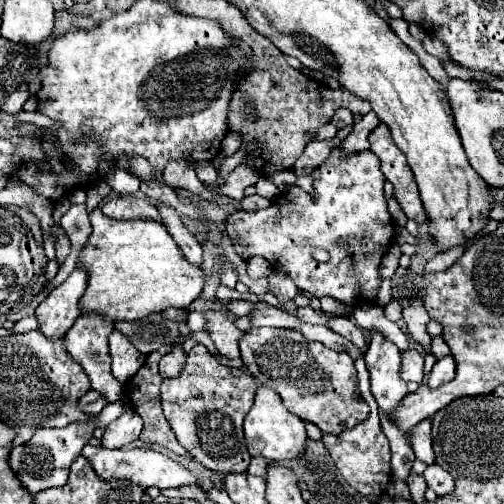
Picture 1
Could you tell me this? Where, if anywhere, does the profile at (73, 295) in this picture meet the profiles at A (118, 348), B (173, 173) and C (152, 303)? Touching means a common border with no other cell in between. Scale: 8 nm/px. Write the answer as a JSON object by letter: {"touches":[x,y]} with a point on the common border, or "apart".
{"A":"apart","B":"apart","C":{"touches":[85,288]}}

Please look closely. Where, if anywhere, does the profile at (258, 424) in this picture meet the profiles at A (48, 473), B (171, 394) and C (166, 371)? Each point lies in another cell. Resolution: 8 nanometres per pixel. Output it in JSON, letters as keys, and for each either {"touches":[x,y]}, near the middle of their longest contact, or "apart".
{"A":"apart","B":{"touches":[243,422]},"C":"apart"}

